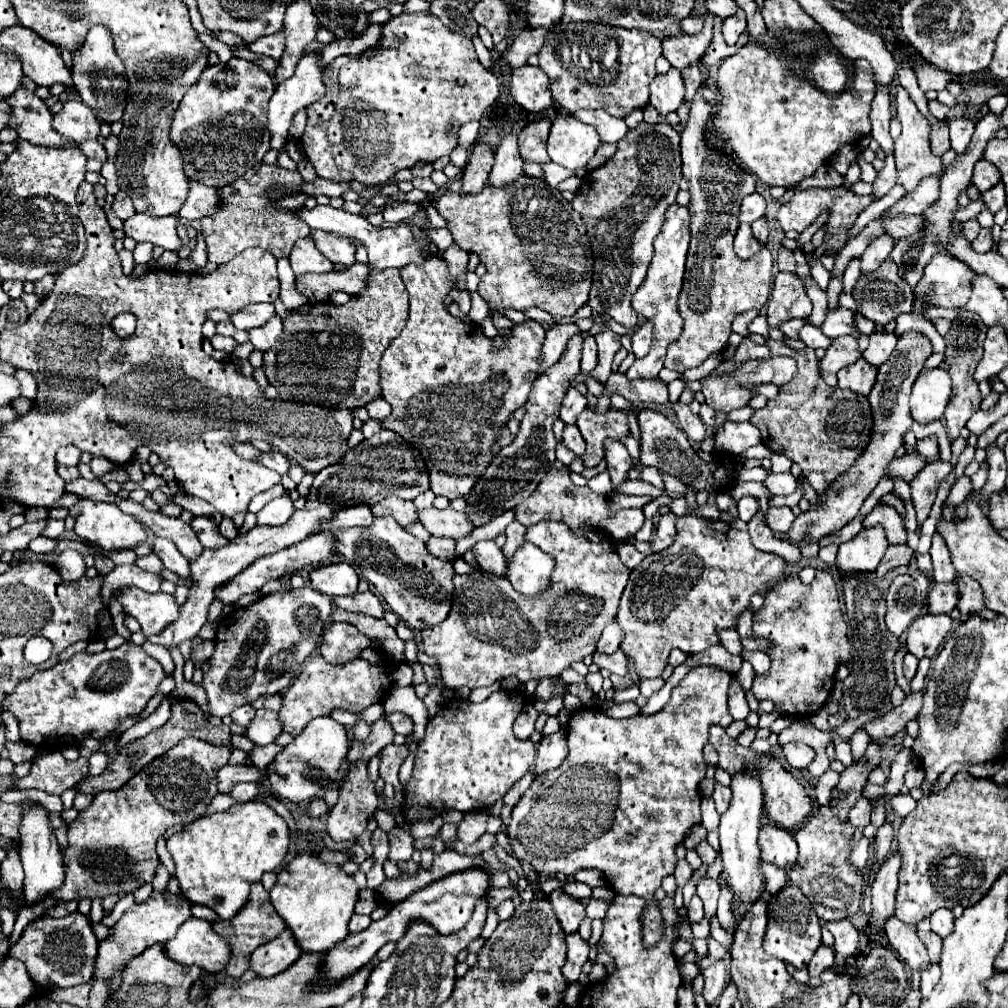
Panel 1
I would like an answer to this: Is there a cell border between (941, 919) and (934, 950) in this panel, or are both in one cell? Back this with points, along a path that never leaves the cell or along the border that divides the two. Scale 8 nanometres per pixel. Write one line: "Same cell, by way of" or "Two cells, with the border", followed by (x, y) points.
Two cells, with the border (929, 919), (932, 932), (935, 932), (938, 936), (940, 936), (940, 938), (943, 939)

